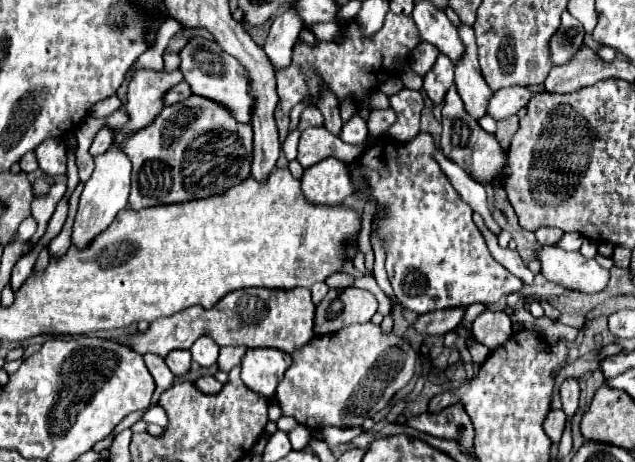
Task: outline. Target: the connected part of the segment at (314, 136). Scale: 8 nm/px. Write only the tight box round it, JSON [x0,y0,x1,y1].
[297,127,363,167]

